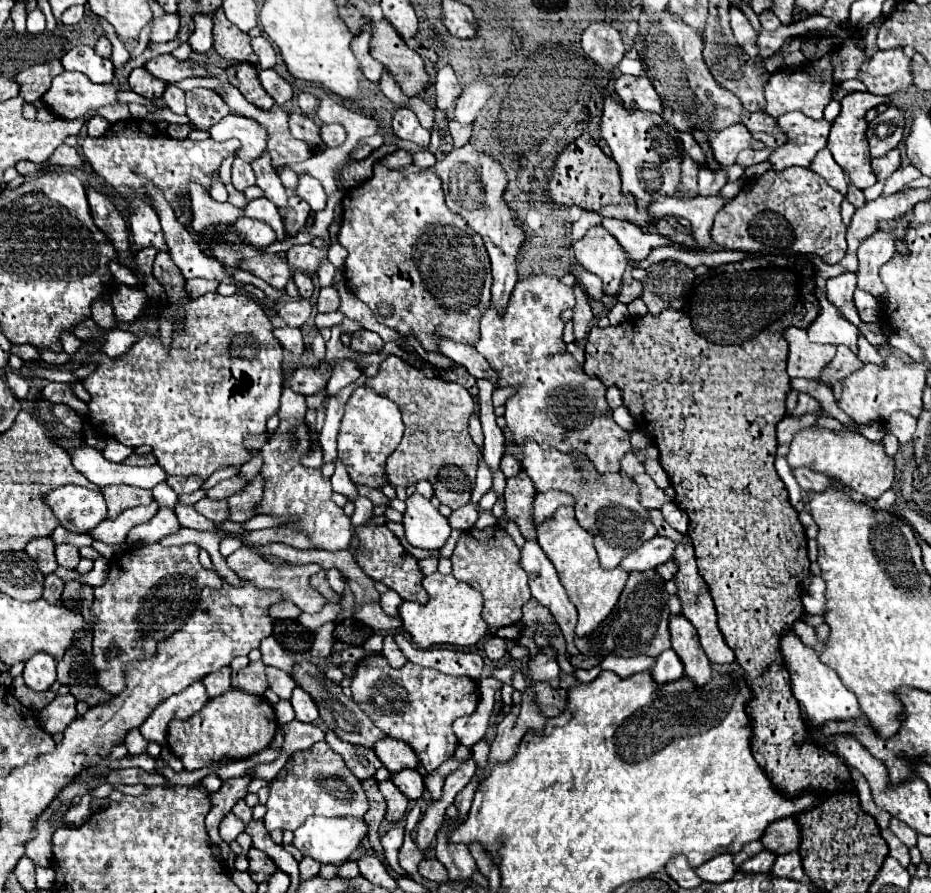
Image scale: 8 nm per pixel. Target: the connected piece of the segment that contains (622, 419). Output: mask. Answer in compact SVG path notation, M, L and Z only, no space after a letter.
M619 406L619 408L613 410L613 420L615 420L623 430L627 430L629 434L631 434L631 430L635 430L635 420L631 418L631 414L627 412L625 406Z

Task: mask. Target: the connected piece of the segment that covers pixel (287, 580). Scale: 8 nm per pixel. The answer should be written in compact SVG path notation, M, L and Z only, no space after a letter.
M241 546L237 552L233 552L227 558L229 568L245 582L253 584L259 590L265 592L279 592L281 596L285 596L285 600L297 604L303 612L319 612L323 608L325 602L319 602L319 598L307 594L307 578L311 578L311 574L319 572L321 568L317 564L307 564L307 566L279 566L279 564L271 564L265 558L261 558L259 554L255 554L253 550L249 550L247 546Z

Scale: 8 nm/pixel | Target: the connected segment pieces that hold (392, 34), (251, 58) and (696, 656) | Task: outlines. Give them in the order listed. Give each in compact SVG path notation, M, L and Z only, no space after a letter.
M387 20L377 24L371 22L371 28L371 56L389 70L389 74L401 86L403 94L417 96L419 92L429 88L431 80L425 70L423 58L415 50L407 48L407 44L403 42L403 38L399 38L395 28Z
M219 8L213 16L213 48L225 60L257 64L257 54L251 48L249 34L229 22L223 14L223 8Z
M675 616L669 620L669 632L671 632L671 646L685 666L685 678L691 678L695 686L709 684L711 664L699 644L695 628L683 616Z

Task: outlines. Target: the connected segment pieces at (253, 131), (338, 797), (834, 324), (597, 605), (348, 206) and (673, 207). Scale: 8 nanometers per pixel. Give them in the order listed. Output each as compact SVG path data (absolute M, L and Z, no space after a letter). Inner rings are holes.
M235 114L225 116L221 122L211 126L209 134L211 134L211 138L215 138L219 142L225 142L231 138L239 140L241 148L237 150L237 156L245 162L253 162L259 154L265 152L267 134L265 134L263 126L259 126L257 122L251 122L243 116L235 116Z
M325 740L315 742L307 750L295 752L287 764L279 770L275 780L269 784L267 814L263 818L265 828L273 830L295 830L309 816L347 816L363 820L369 810L367 794L361 786L361 780L345 766L343 758L335 754Z
M819 290L819 306L821 306L819 318L815 318L815 322L807 328L811 342L835 344L835 346L843 344L857 354L857 332L859 332L857 326L843 320L843 316L835 310L835 306L825 298L823 290Z
M569 506L569 510L559 508L553 514L553 518L549 518L545 524L537 526L537 542L543 548L543 552L547 554L547 558L551 560L551 564L555 566L559 580L561 580L563 588L567 590L569 600L575 604L575 608L579 612L577 636L579 638L589 636L615 608L615 602L619 600L619 594L627 582L627 574L623 574L623 570L619 570L619 568L603 570L599 566L593 538L575 520L573 506Z
M375 164L373 178L347 190L341 206L343 216L337 240L349 252L343 266L349 292L365 302L381 324L397 330L401 336L415 338L427 352L441 354L439 342L445 338L475 346L479 340L479 320L491 304L491 264L483 238L445 206L441 178L413 164L401 170ZM383 302L393 308L389 316L379 312Z
M697 196L697 198L663 198L659 202L649 204L647 214L653 220L667 218L667 216L677 216L685 218L691 222L691 236L695 246L699 250L707 250L713 246L713 240L709 236L711 226L713 226L713 216L721 210L721 206L727 200L717 196Z

